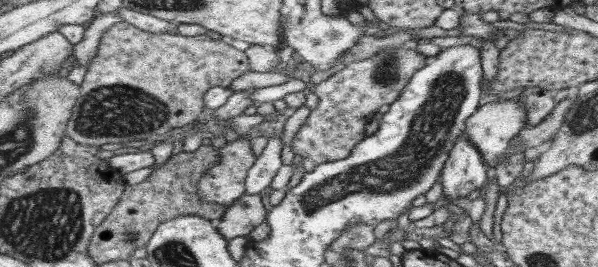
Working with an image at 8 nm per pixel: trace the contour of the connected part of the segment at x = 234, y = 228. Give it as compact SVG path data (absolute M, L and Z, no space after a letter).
M245 194L236 200L220 219L218 231L223 236L237 238L237 236L248 236L259 224L266 222L268 217L267 208L261 202L259 194Z

